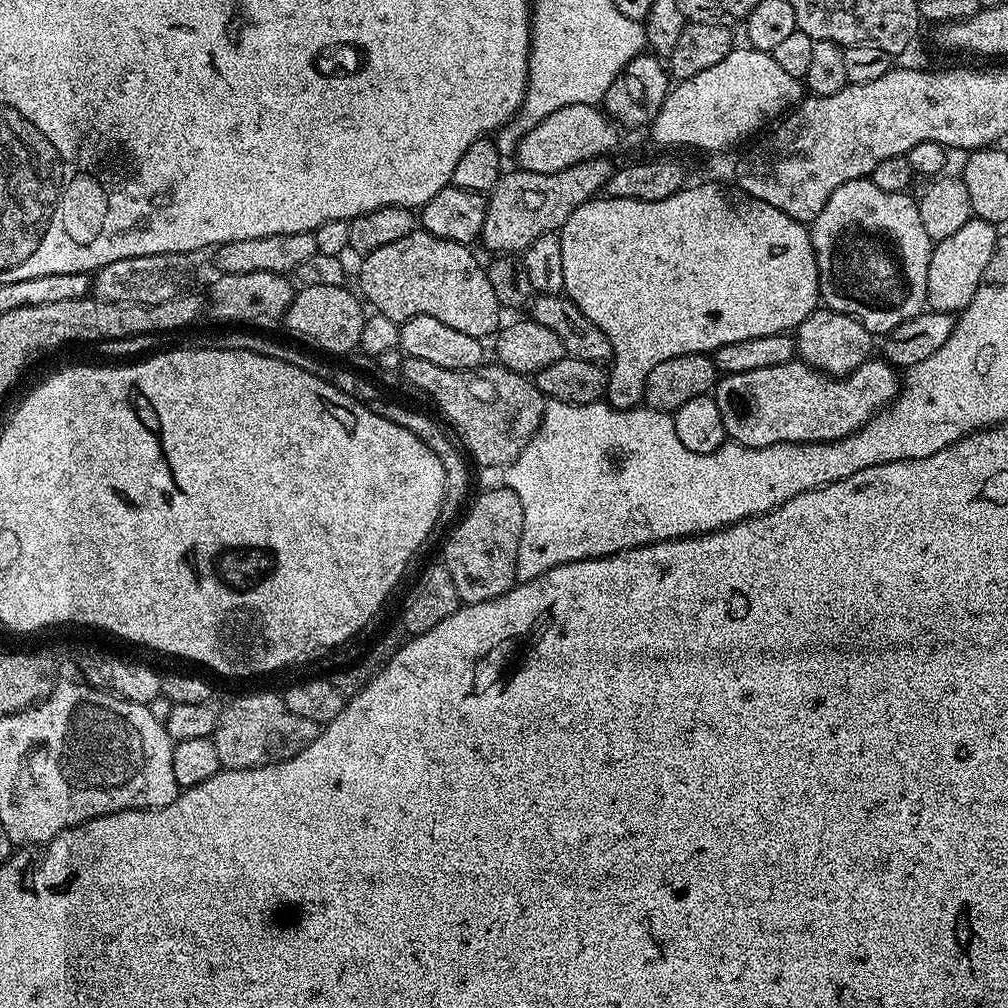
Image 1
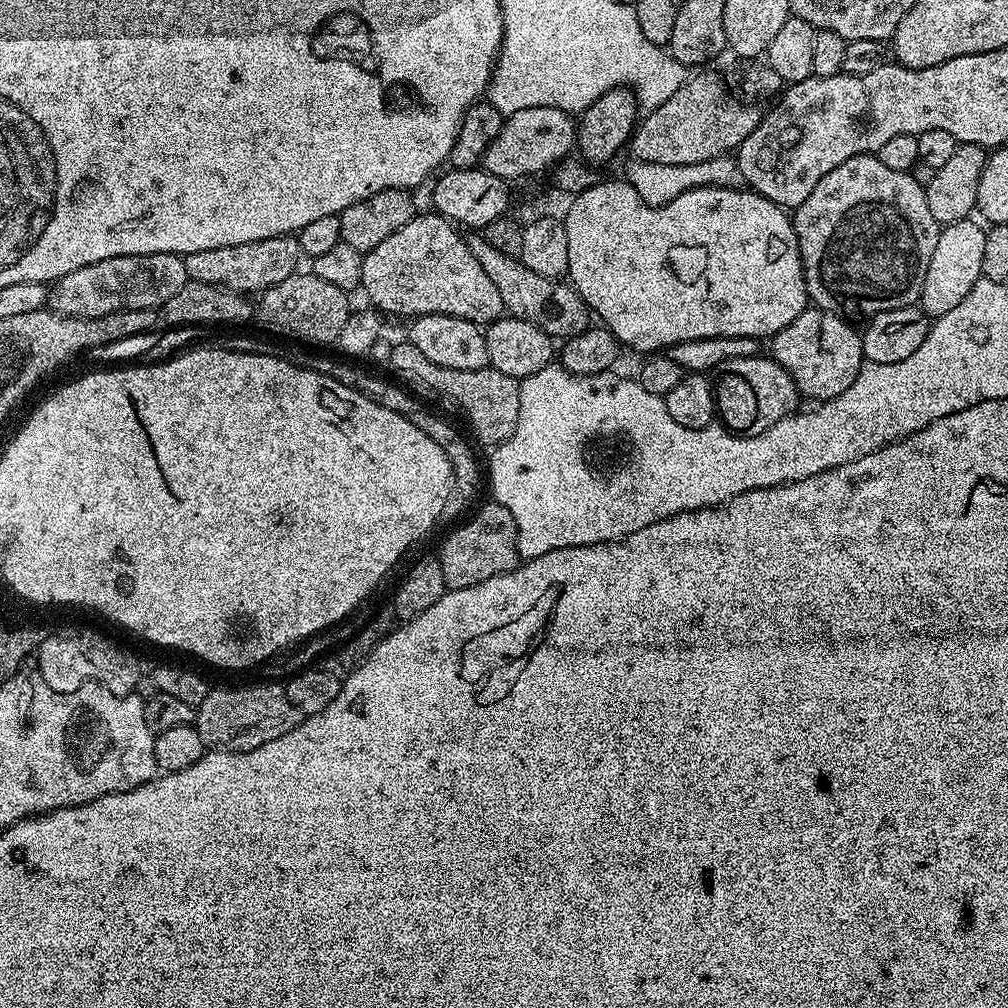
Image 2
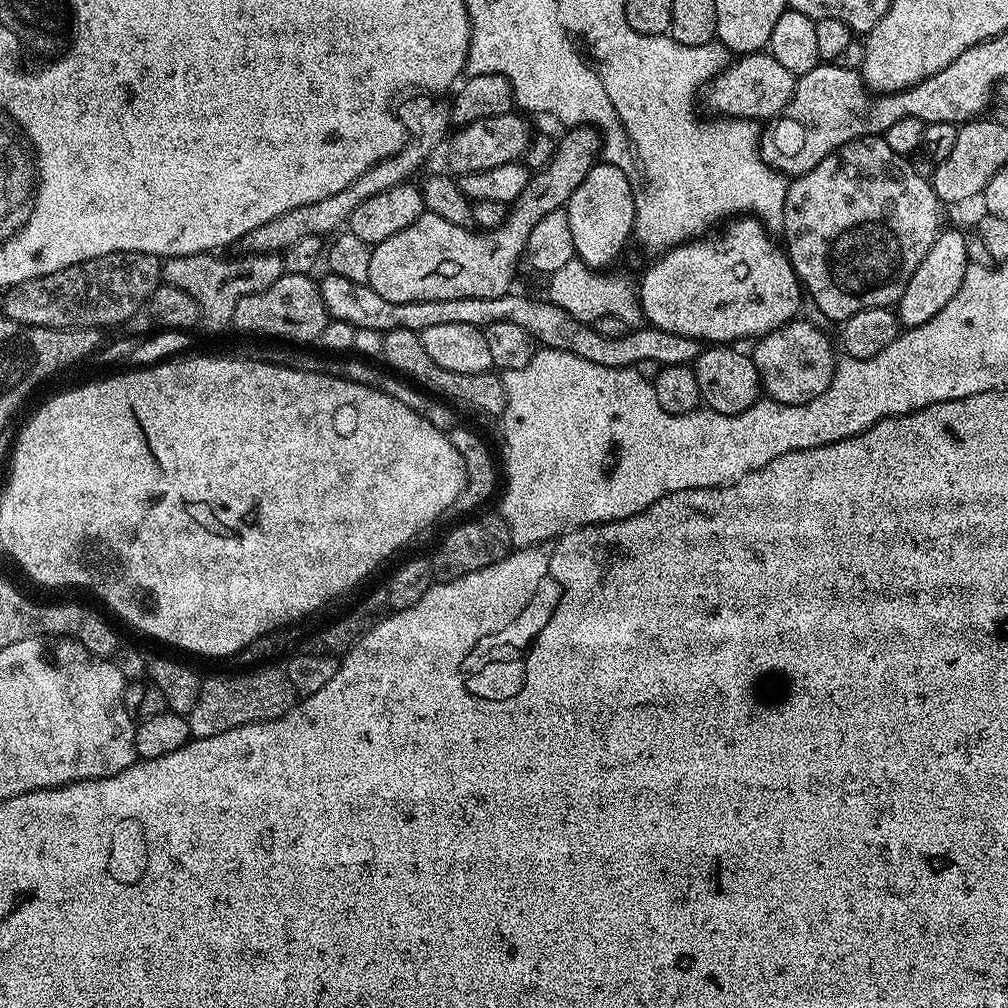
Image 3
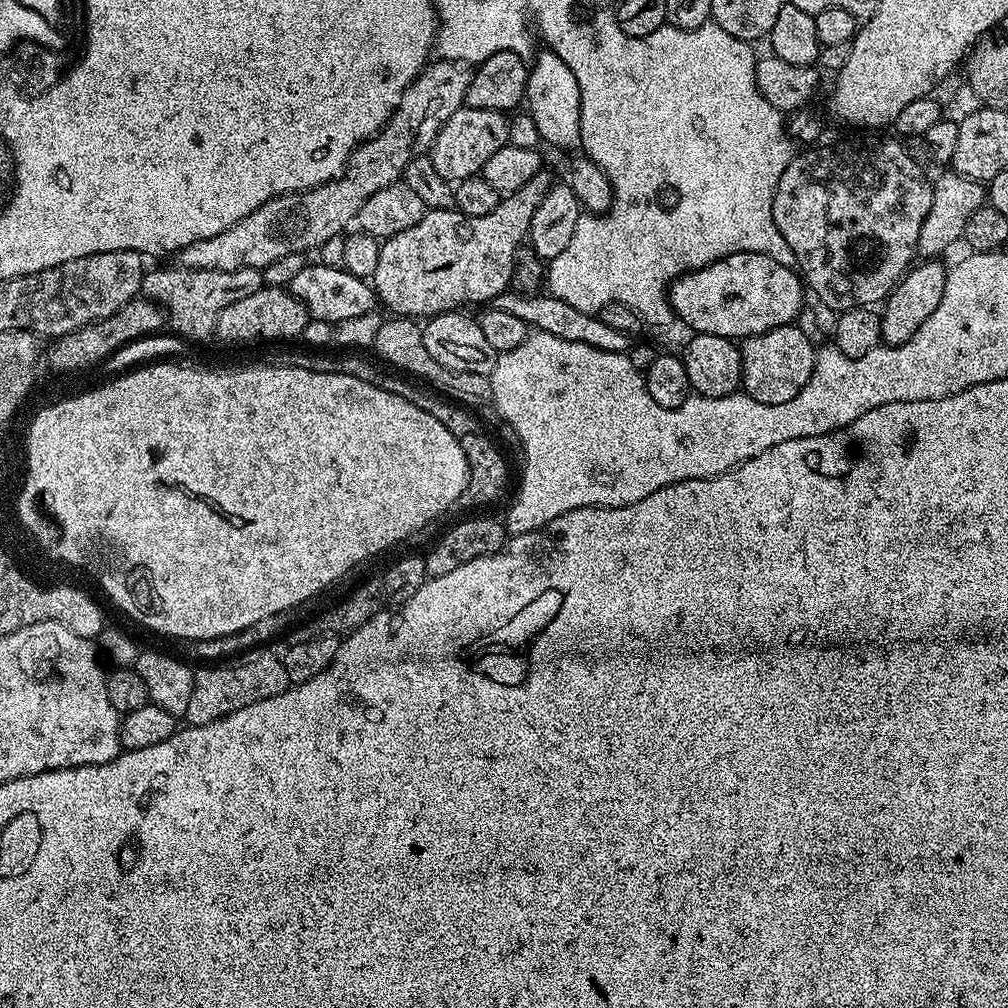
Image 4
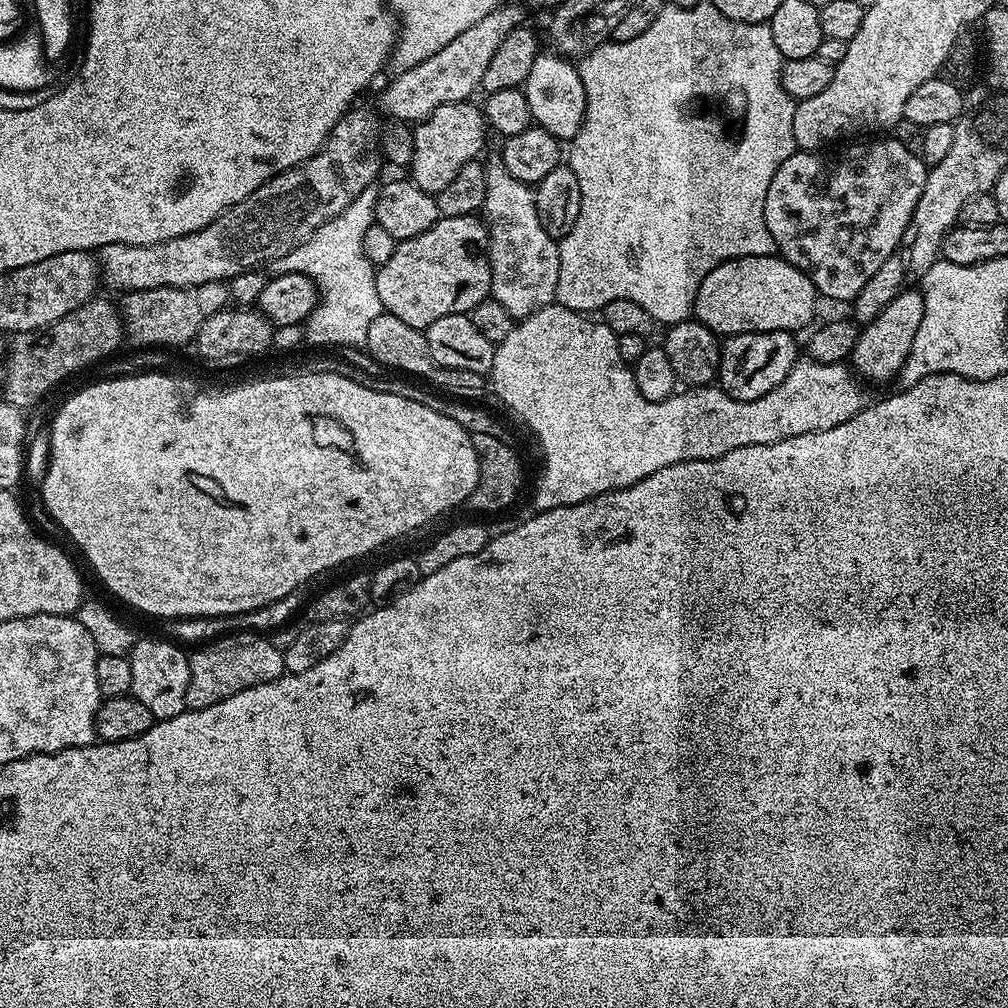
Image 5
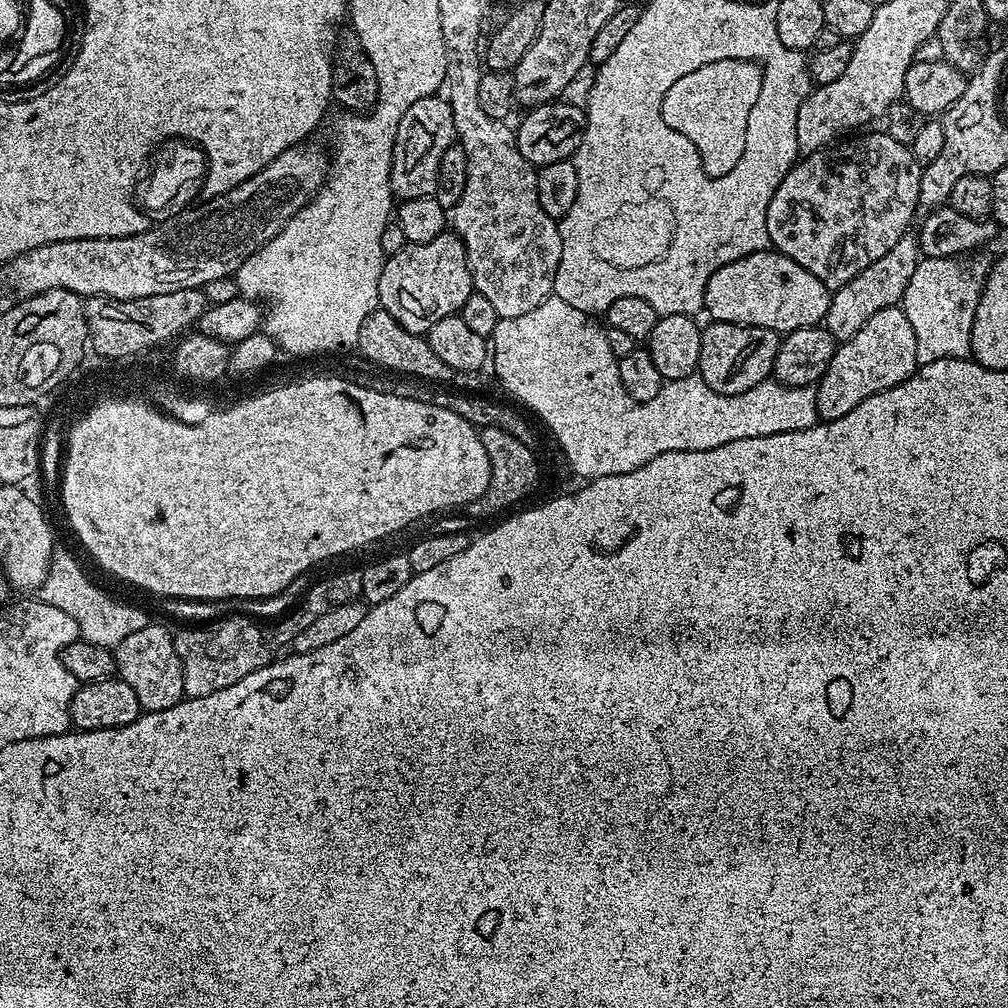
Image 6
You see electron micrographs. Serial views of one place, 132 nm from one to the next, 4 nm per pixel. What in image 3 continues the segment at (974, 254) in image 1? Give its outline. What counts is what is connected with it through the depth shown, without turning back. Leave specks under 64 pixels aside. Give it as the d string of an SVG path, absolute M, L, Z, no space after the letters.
M942 230L938 238L934 238L934 246L926 250L926 258L918 262L918 270L914 270L914 278L906 282L906 290L898 305L898 315L905 329L922 326L922 322L930 322L954 294L958 294L958 286L962 286L962 278L966 278L969 266L968 236L960 232Z

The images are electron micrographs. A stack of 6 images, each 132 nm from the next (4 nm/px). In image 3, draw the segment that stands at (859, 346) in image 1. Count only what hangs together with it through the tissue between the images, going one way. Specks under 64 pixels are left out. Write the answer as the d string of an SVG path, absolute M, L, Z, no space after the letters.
M803 318L789 320L782 327L775 328L773 332L768 332L765 336L759 337L755 344L756 349L751 349L750 355L760 375L763 391L780 404L805 404L814 398L818 398L818 394L822 394L828 389L836 373L838 348L833 337L831 340L818 325L811 324L810 321L803 320Z

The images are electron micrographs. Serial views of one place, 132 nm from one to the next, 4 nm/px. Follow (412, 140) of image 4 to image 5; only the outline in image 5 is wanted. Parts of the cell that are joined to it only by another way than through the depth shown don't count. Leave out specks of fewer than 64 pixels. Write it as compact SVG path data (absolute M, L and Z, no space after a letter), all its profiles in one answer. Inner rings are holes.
M501 3L493 12L486 14L486 18L474 22L470 30L462 30L454 42L446 42L438 54L430 54L426 62L397 71L380 100L388 115L385 117L396 122L419 122L438 110L438 106L468 100L471 92L480 88L482 74L486 74L490 58L494 58L498 46L502 46L502 38L524 23L524 12L518 5ZM356 111L345 112L334 130L330 130L326 142L306 162L270 178L262 186L258 186L258 190L254 190L250 198L242 198L242 202L227 208L202 230L194 230L194 234L182 234L182 238L170 238L166 242L150 246L111 244L99 249L98 272L103 283L117 288L117 293L123 294L155 288L189 288L215 280L231 282L238 274L264 266L260 264L271 265L290 254L290 250L302 246L322 225L342 214L342 210L346 210L346 206L350 206L350 202L354 202L354 198L358 198L362 190L377 183L376 175L380 172L380 164L382 165L378 132L374 124L372 128L370 117Z

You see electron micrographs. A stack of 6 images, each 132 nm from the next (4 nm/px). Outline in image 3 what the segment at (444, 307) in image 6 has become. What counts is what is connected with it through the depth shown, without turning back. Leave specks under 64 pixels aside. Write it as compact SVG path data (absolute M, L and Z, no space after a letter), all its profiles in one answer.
M573 124L564 137L556 140L556 149L545 168L535 169L526 182L526 190L518 194L508 210L508 220L500 228L491 229L487 234L479 234L469 228L454 226L446 218L425 210L406 230L386 238L386 242L375 245L370 254L370 278L368 284L390 302L434 302L446 298L498 298L509 295L512 284L512 267L516 259L525 255L524 247L530 238L530 230L554 210L564 208L568 199L582 186L586 174L601 159L604 151L604 138L600 128L591 124Z

